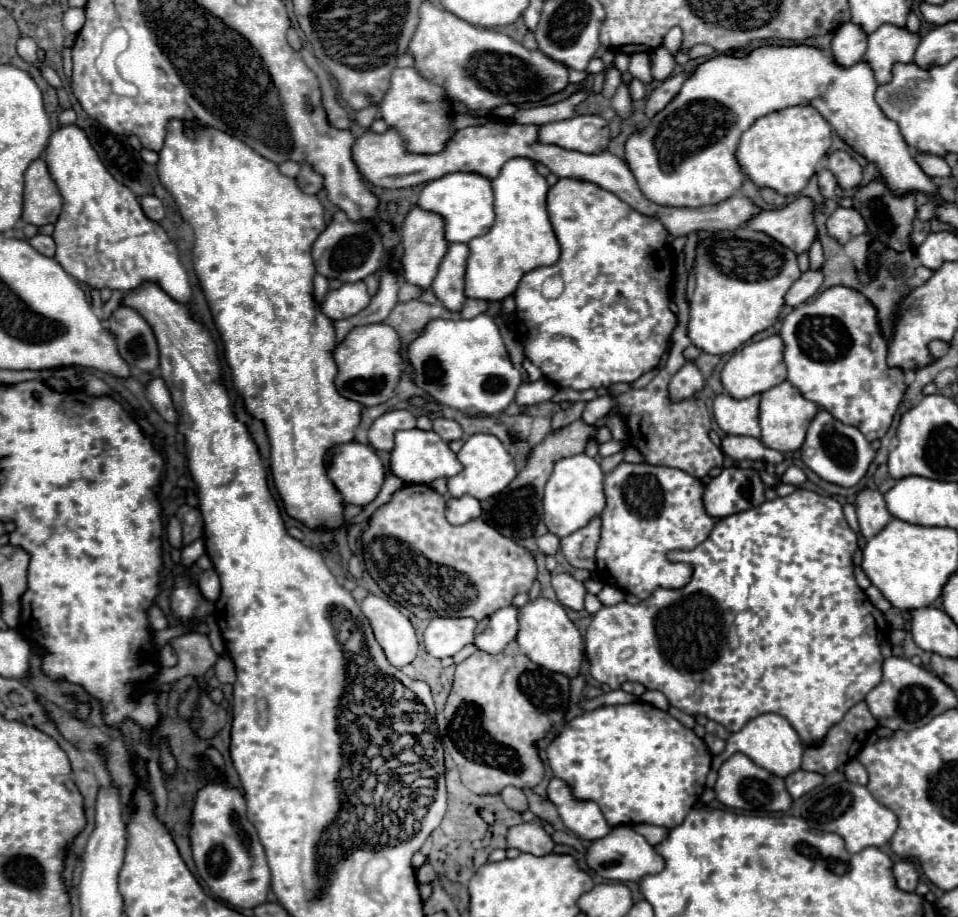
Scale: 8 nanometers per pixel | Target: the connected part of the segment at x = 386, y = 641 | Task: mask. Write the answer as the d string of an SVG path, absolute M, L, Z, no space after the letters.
M373 594L361 602L361 612L367 616L387 660L395 668L411 664L419 646L411 622L389 600Z

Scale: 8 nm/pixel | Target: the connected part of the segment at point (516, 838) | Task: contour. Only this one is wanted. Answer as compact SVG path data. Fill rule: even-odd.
M535 820L511 826L505 838L507 838L507 848L517 848L523 854L547 856L555 848L553 838L543 830L543 824Z

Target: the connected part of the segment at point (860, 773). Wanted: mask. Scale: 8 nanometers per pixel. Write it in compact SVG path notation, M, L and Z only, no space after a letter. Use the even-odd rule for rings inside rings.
M851 760L851 762L845 766L845 776L847 776L849 782L867 784L867 770L865 770L857 760Z

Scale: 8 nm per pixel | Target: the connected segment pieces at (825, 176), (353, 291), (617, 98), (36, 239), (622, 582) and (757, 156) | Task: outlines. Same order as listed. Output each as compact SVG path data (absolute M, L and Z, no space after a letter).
M821 168L817 172L817 180L819 180L819 192L823 198L833 198L835 196L835 188L837 188L837 180L835 176L827 170L827 168Z
M363 280L353 284L343 284L337 290L329 290L325 300L321 302L321 312L331 320L343 320L355 316L363 308L367 308L371 296Z
M619 86L617 88L615 96L611 98L611 106L619 114L619 118L629 118L631 116L631 112L633 112L633 100L629 96L627 86Z
M37 234L37 236L33 236L33 238L29 240L29 244L31 244L37 252L41 252L43 256L49 256L49 258L55 256L55 242L53 242L51 236L41 236L41 234Z
M621 462L619 466L615 466L609 474L605 474L605 480L603 480L603 488L605 488L605 508L601 512L601 540L599 540L599 546L597 546L597 576L603 584L611 584L623 592L633 592L637 598L649 598L657 588L681 588L685 586L689 580L691 580L691 566L687 564L673 564L667 560L667 552L671 550L693 550L697 544L701 544L709 532L713 530L715 526L715 518L709 518L705 514L705 508L703 508L703 484L689 476L687 472L681 472L677 468L661 468L661 466L651 466L647 462L641 462L641 464L629 464L629 462Z
M789 106L777 112L771 112L763 118L759 118L739 140L737 146L737 162L741 164L741 172L757 186L757 188L771 188L783 196L799 194L809 178L815 174L817 166L821 164L823 156L827 154L831 146L831 128L827 120L811 106Z

